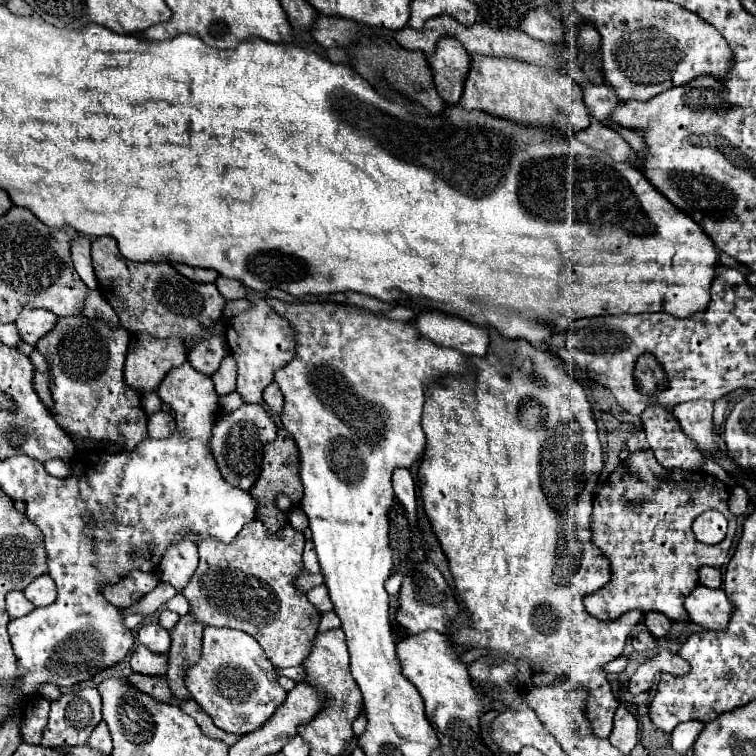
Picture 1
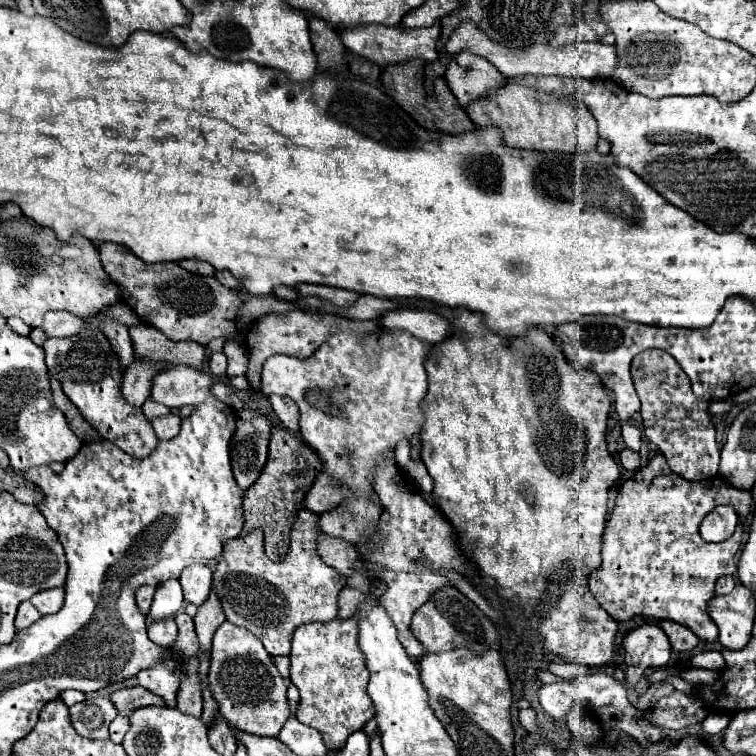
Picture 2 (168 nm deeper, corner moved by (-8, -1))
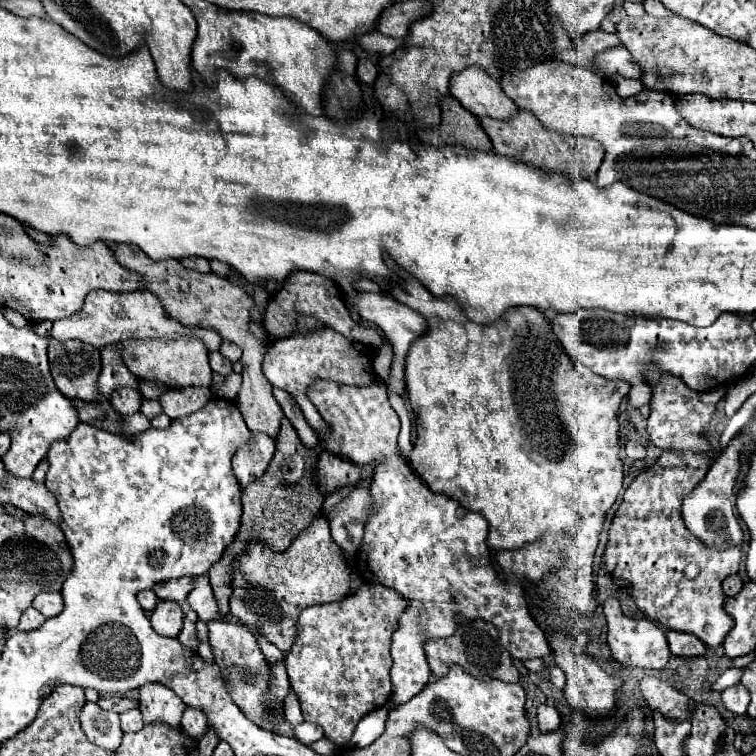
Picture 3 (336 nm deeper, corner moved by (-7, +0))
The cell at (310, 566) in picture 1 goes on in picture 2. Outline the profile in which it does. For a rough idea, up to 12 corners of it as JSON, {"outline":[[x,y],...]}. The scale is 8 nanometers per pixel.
{"outline":[[320,534],[318,554],[340,574],[352,576],[358,550],[342,538]]}

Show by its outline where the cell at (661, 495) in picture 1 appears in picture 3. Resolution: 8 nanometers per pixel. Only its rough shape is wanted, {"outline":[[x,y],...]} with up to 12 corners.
{"outline":[[663,451],[627,487],[603,565],[667,629],[717,647],[721,583],[681,503],[707,461]]}

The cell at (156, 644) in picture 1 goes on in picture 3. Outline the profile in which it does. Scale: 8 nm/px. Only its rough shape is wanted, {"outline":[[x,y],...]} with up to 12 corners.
{"outline":[[159,601],[151,625],[163,637],[177,637],[183,625],[175,601]]}

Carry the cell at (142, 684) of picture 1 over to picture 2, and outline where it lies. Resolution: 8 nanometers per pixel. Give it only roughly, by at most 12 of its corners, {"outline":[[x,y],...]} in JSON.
{"outline":[[140,686],[116,690],[108,698],[120,714],[140,706],[162,706],[162,698]]}

